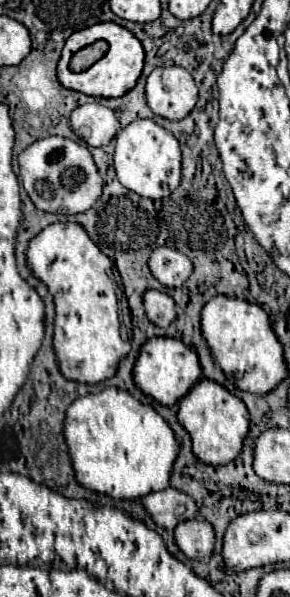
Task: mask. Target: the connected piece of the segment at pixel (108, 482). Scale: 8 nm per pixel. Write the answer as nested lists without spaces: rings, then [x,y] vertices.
[[[105,388],[97,394],[77,398],[65,412],[63,438],[67,442],[69,458],[77,474],[77,482],[91,492],[105,494],[113,500],[137,500],[151,492],[165,490],[169,486],[169,472],[173,460],[179,454],[179,444],[167,422],[147,404],[135,400],[129,392],[119,388]]]

